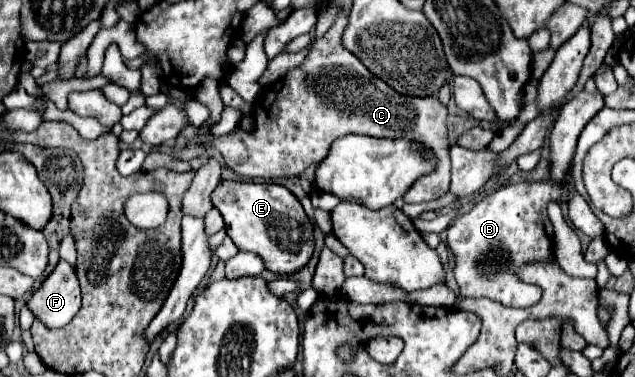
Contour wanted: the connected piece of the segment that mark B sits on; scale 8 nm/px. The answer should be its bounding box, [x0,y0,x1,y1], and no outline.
[448,181,568,307]

